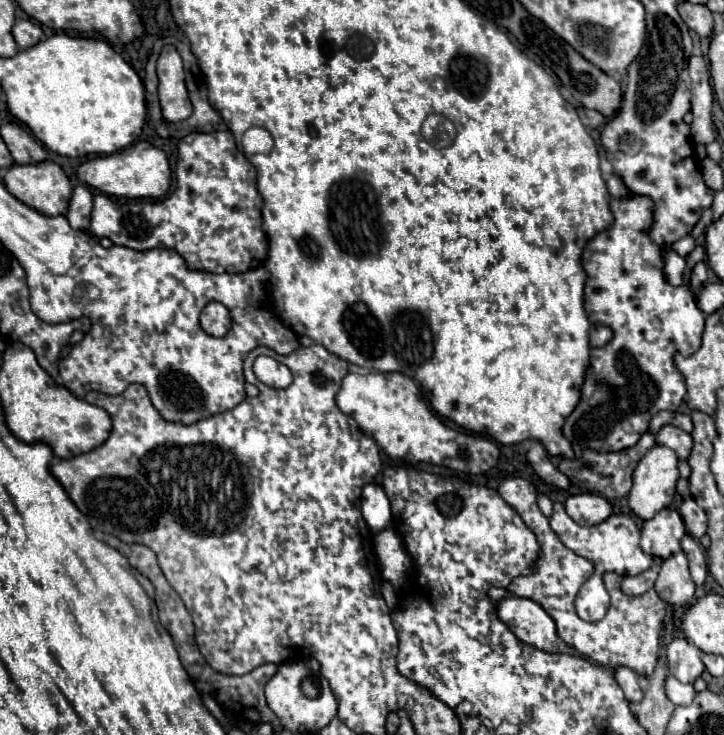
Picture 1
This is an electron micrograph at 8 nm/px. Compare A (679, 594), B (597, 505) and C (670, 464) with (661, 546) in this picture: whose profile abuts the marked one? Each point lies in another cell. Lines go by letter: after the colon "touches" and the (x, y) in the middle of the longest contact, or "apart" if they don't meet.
A: touches (671, 553)
B: apart
C: touches (656, 512)

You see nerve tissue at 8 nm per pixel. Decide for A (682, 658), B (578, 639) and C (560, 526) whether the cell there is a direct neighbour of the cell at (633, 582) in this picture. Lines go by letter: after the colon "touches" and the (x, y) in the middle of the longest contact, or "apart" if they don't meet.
A: apart
B: touches (631, 595)
C: touches (637, 573)

